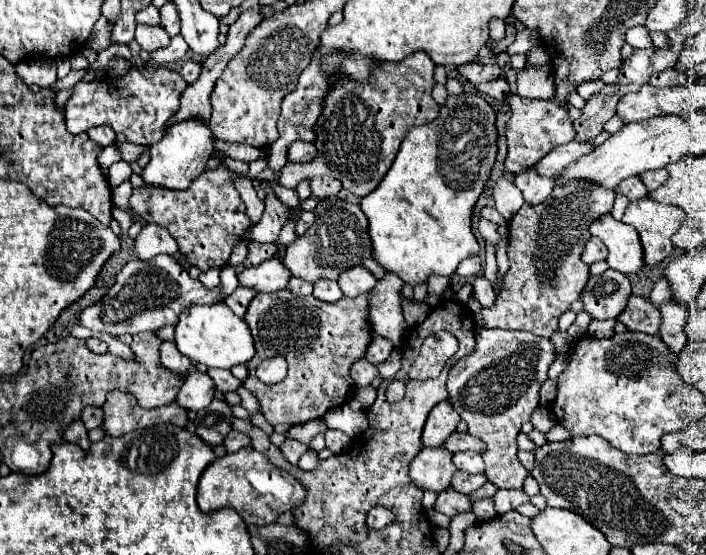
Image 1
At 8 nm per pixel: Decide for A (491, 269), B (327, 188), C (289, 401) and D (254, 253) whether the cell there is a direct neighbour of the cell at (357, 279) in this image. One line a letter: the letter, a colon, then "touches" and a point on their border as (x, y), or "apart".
A: apart
B: apart
C: touches (356, 295)
D: apart

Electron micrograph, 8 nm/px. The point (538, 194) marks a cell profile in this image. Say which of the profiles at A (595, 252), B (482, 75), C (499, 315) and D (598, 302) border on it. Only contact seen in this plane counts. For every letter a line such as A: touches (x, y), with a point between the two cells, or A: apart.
A: apart
B: apart
C: touches (540, 202)
D: apart

